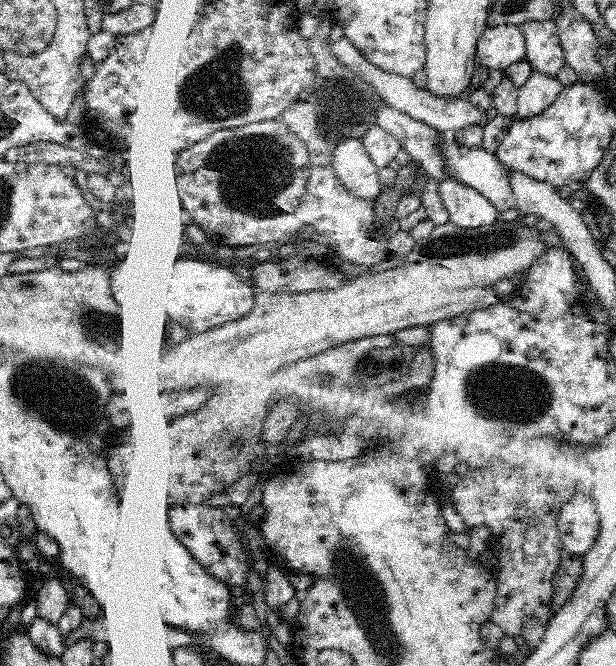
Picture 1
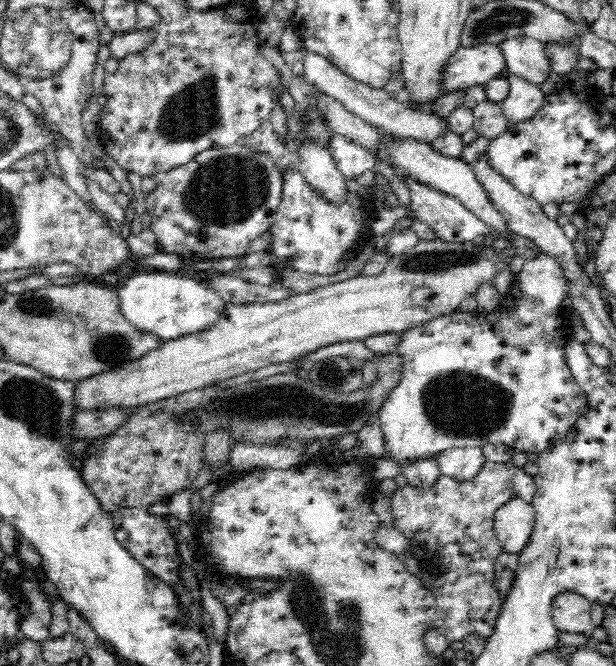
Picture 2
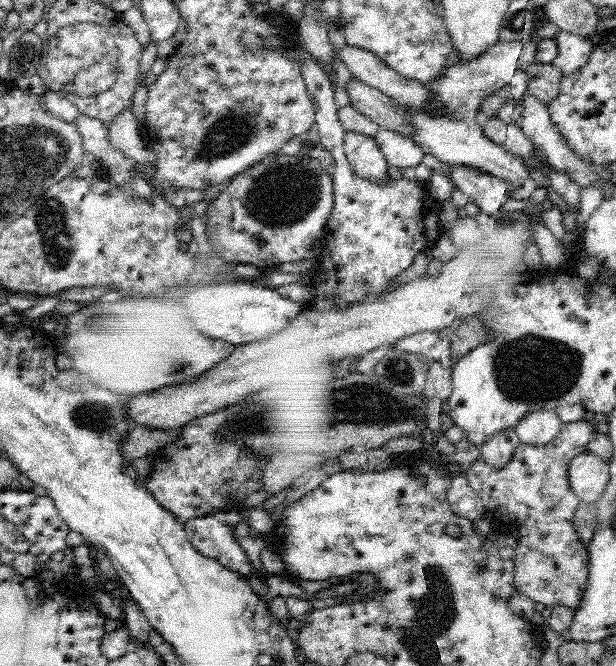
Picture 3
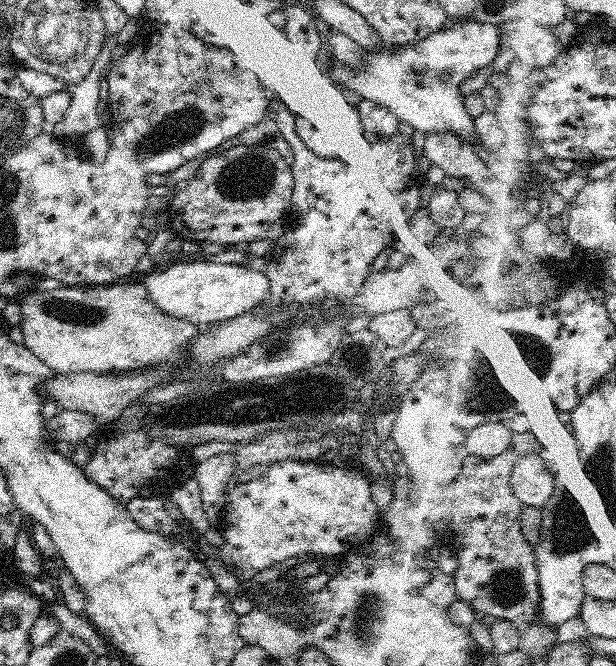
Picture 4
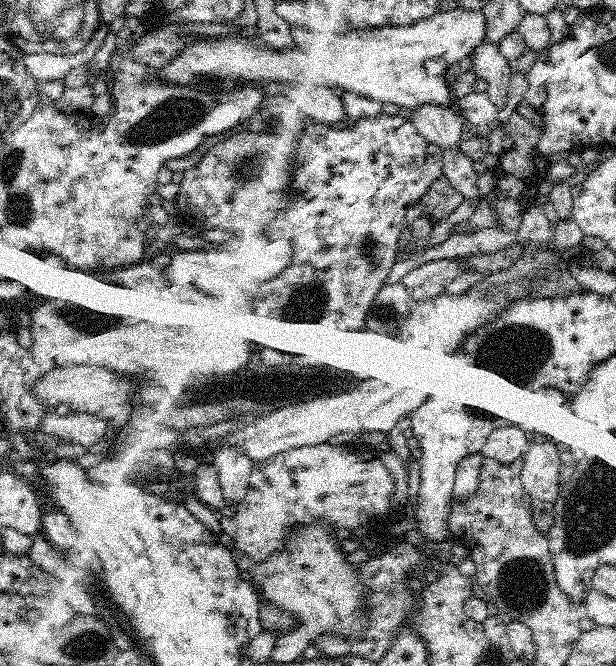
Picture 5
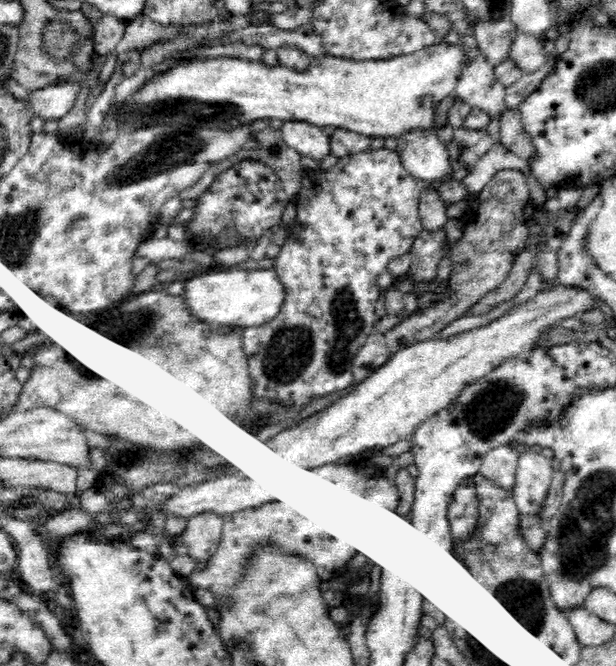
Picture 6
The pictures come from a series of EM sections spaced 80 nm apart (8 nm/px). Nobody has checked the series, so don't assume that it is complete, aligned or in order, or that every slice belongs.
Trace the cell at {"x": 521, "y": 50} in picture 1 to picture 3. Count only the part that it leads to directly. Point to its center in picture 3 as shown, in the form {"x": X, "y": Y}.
{"x": 455, "y": 138}

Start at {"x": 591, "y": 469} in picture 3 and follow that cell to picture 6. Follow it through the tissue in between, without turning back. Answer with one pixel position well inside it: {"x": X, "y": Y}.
{"x": 534, "y": 473}

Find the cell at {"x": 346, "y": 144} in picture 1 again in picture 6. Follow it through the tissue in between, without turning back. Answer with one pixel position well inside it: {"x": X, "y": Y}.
{"x": 307, "y": 140}

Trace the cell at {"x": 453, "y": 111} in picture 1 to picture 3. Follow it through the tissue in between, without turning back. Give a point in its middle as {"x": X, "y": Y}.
{"x": 366, "y": 67}

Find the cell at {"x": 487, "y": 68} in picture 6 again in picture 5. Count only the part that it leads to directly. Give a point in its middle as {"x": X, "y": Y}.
{"x": 488, "y": 63}

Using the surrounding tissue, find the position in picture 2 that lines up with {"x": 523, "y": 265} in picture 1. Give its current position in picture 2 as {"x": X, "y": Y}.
{"x": 508, "y": 280}

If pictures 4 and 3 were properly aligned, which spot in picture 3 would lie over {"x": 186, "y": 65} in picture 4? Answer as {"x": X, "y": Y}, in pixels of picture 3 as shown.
{"x": 224, "y": 81}

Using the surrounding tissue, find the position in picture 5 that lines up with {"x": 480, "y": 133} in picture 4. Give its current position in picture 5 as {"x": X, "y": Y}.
{"x": 473, "y": 116}

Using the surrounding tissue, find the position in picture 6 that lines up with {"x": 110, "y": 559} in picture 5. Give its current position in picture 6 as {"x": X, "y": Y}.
{"x": 86, "y": 616}

